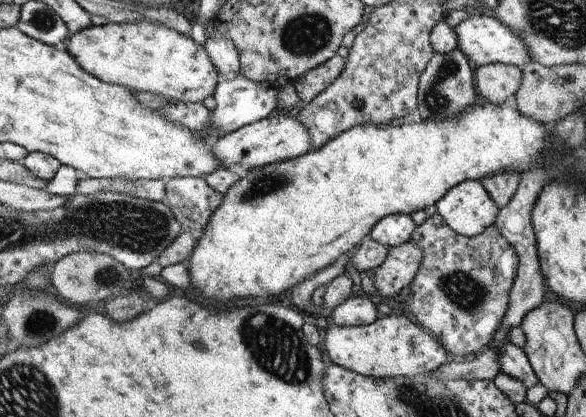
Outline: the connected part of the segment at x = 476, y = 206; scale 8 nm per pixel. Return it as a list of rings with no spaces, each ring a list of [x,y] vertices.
[[[468,179],[453,186],[435,205],[445,223],[467,237],[494,225],[500,209],[480,181]]]

